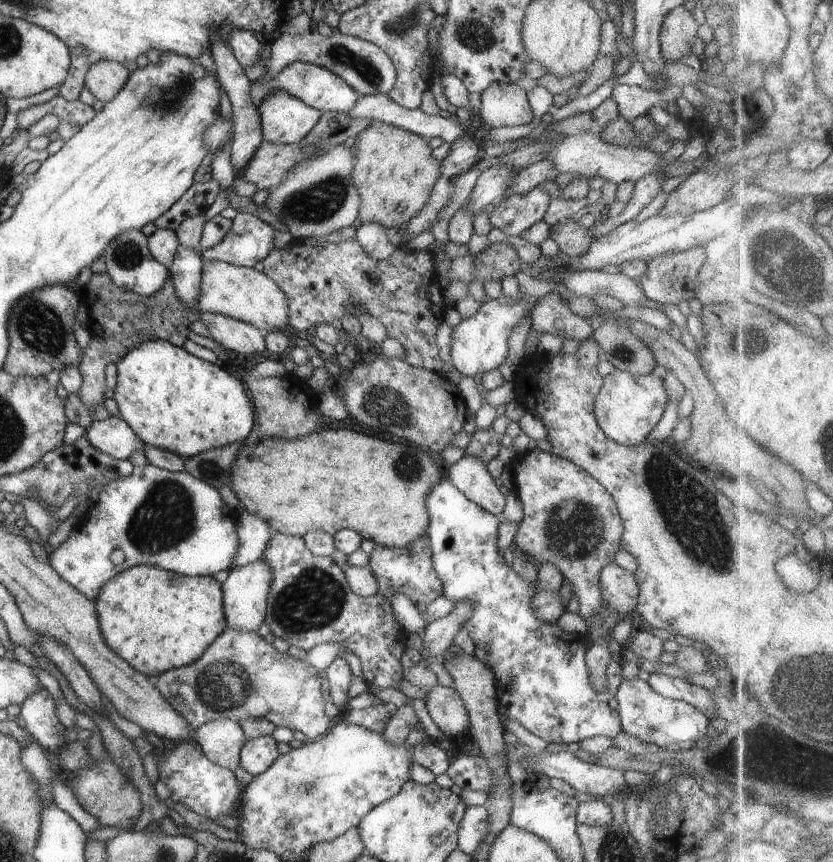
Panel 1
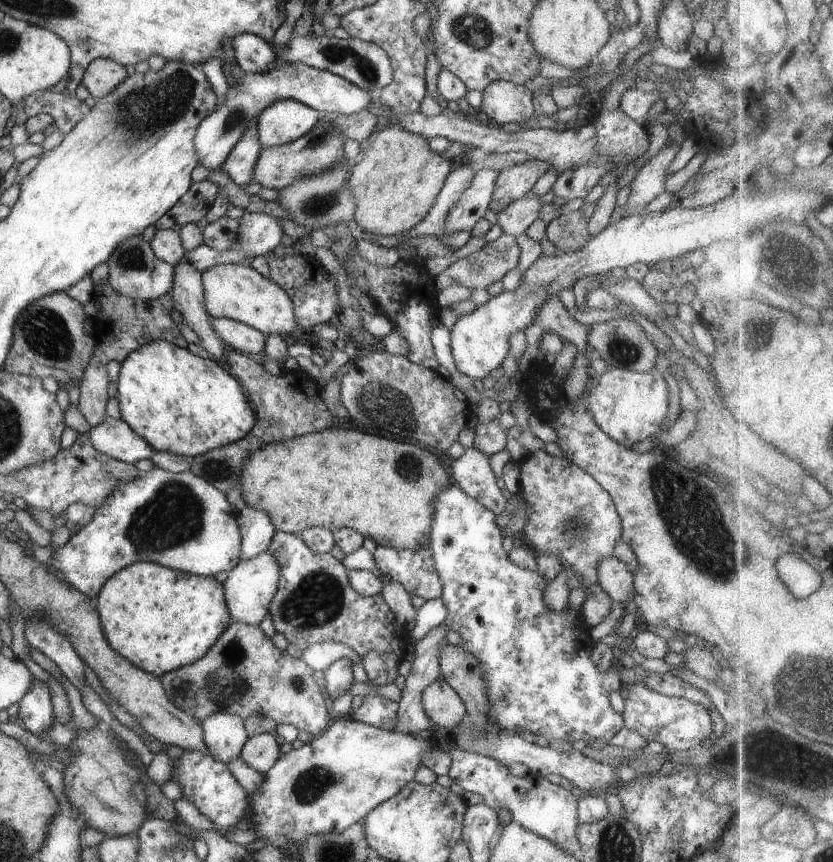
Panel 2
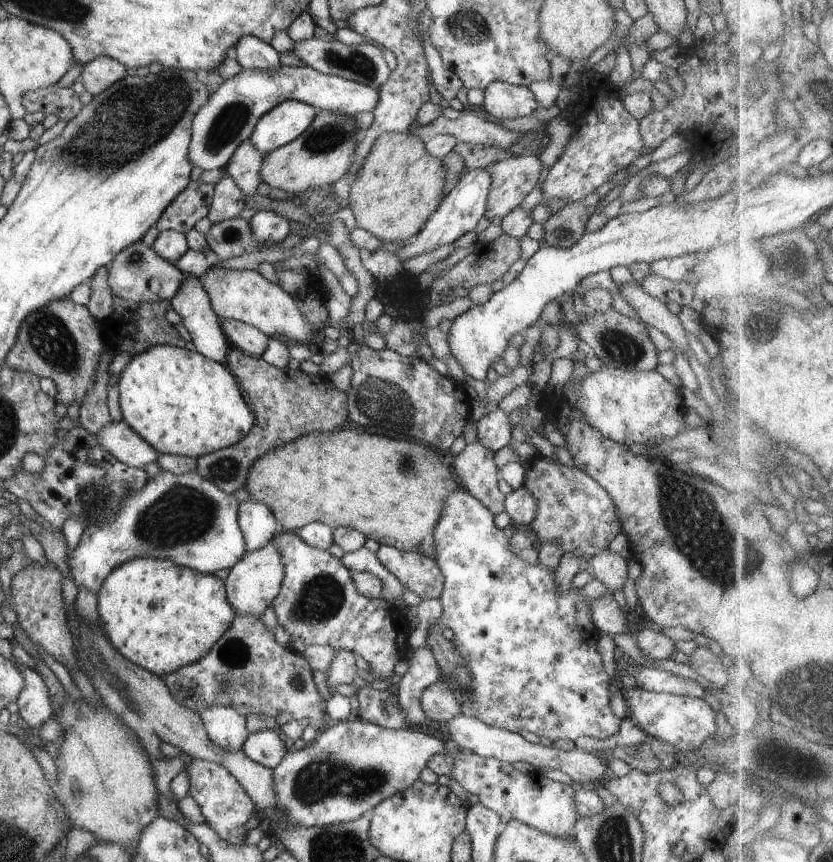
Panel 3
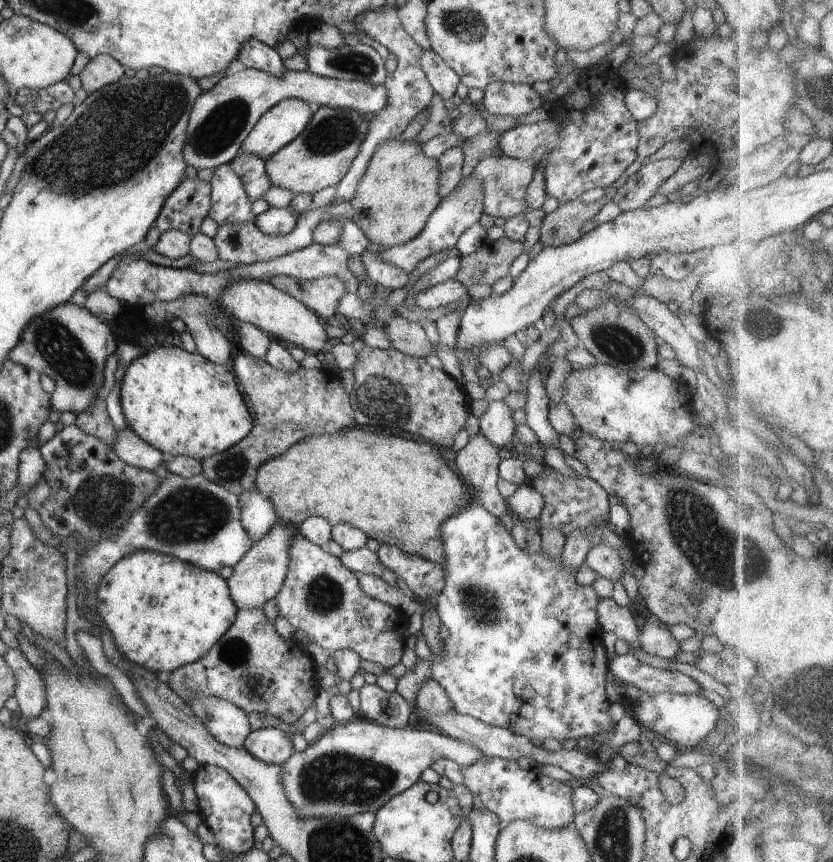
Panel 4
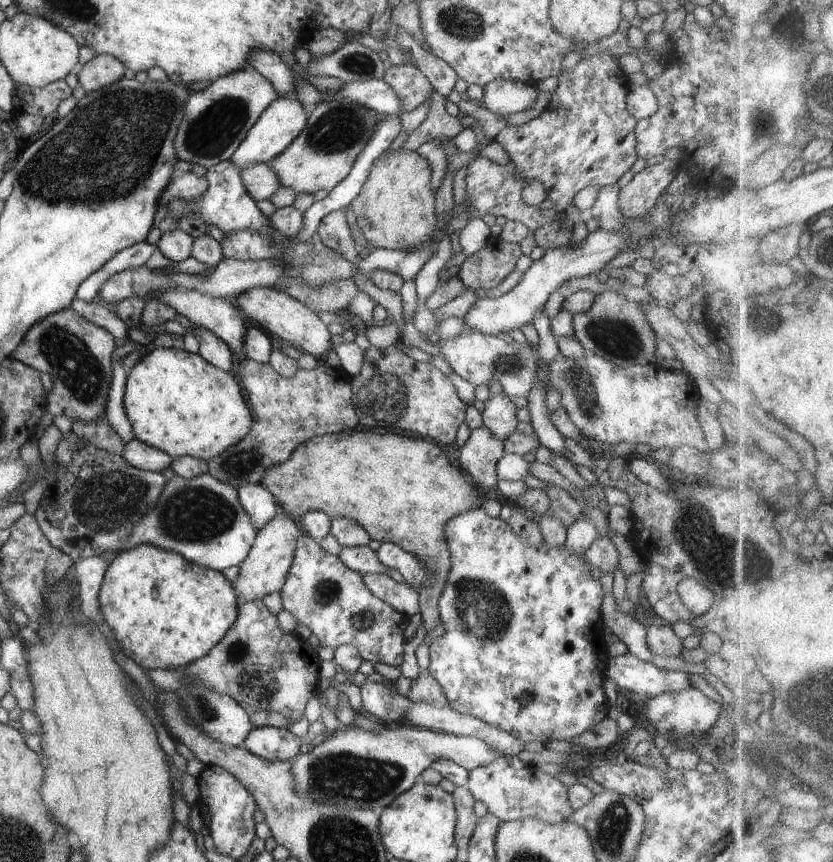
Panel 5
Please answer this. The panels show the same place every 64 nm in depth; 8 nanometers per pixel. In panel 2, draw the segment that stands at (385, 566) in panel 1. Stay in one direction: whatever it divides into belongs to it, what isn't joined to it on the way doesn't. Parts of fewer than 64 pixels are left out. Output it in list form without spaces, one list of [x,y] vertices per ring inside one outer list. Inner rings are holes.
[[[378,545],[374,550],[373,557],[377,570],[386,581],[401,584],[411,597],[418,596],[429,601],[439,599],[443,591],[443,584],[434,568],[434,561],[429,547],[420,547],[416,550],[398,550],[392,547]]]

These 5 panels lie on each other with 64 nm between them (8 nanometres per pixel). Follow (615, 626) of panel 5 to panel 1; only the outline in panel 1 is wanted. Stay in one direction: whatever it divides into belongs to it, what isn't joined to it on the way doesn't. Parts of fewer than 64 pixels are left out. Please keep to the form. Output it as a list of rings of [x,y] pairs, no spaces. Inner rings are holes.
[[[536,448],[523,455],[517,454],[506,467],[510,467],[515,484],[514,493],[523,506],[523,517],[517,524],[519,527],[513,538],[513,549],[526,553],[538,565],[548,563],[559,569],[560,574],[572,584],[572,595],[579,602],[578,614],[589,619],[603,607],[599,585],[601,570],[613,562],[615,554],[621,548],[623,520],[616,501],[593,476],[573,462],[551,452]]]

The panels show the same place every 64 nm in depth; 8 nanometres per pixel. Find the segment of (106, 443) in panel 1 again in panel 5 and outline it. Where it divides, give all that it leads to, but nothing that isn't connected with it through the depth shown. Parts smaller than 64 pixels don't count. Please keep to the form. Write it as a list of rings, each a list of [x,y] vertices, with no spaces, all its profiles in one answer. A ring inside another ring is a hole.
[[[134,437],[128,441],[122,449],[121,457],[136,468],[143,471],[162,472],[173,461],[170,455],[160,449],[144,444]]]

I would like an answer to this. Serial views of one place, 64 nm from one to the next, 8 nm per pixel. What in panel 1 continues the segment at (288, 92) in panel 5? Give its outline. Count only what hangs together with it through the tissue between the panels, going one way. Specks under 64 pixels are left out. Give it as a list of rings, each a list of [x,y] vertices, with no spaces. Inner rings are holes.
[[[236,28],[233,29],[227,39],[227,45],[244,68],[258,64],[265,42],[263,37],[252,31]]]

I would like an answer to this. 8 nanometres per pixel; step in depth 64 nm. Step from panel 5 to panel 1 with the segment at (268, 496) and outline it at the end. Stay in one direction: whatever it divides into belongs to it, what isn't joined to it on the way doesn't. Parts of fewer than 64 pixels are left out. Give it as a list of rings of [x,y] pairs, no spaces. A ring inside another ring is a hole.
[[[244,510],[236,513],[236,530],[239,547],[233,558],[234,568],[244,567],[262,555],[275,530],[259,516]]]

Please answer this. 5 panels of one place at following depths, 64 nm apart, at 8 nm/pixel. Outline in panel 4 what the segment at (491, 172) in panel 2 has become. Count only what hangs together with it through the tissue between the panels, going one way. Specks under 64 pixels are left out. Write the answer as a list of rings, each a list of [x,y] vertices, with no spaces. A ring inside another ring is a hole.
[[[474,173],[466,175],[454,190],[439,202],[439,206],[428,217],[423,231],[415,239],[409,240],[407,243],[401,245],[388,247],[387,250],[379,252],[378,254],[386,262],[404,269],[404,272],[407,272],[411,276],[411,272],[424,258],[444,249],[452,249],[456,246],[458,239],[470,227],[473,227],[479,222],[484,210],[484,191],[482,188],[483,184],[477,179]]]

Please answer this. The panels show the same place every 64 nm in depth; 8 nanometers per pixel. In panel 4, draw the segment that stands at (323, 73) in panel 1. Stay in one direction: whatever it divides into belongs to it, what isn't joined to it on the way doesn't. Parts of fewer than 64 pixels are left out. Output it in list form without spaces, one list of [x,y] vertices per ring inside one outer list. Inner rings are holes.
[[[238,59],[230,64],[230,72],[194,101],[186,127],[187,143],[183,148],[184,160],[198,170],[218,168],[240,152],[248,133],[260,117],[282,99],[300,99],[316,107],[350,109],[372,116],[388,104],[384,85],[371,85],[362,81],[335,79],[305,71],[285,70],[282,76],[274,76],[258,69],[245,67]]]

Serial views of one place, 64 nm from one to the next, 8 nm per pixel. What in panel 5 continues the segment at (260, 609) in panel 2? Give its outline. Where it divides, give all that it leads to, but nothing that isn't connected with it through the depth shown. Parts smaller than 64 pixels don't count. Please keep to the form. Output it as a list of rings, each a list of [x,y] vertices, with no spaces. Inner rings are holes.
[[[284,512],[278,513],[257,532],[252,548],[238,566],[238,578],[231,582],[238,602],[262,601],[266,594],[280,592],[292,566],[300,532],[299,523]]]

